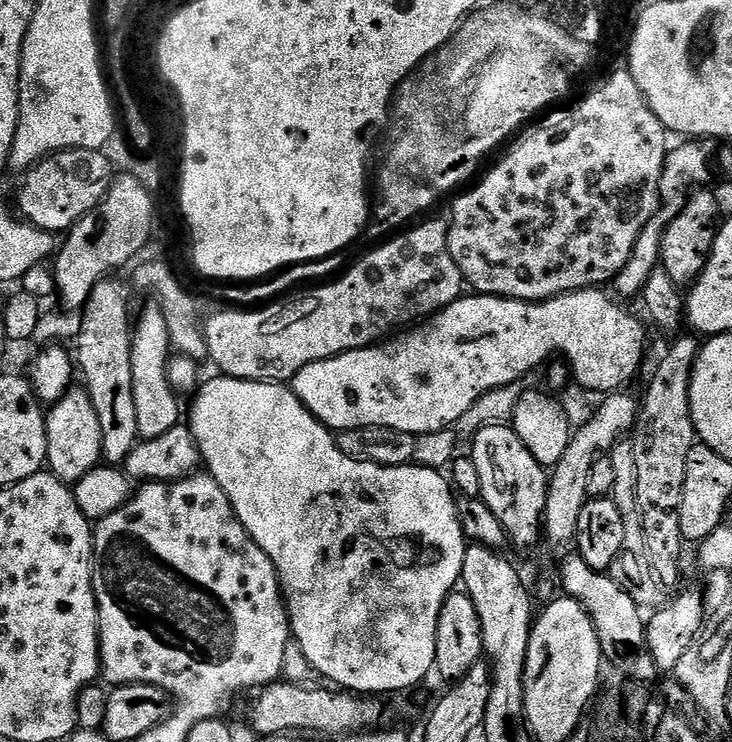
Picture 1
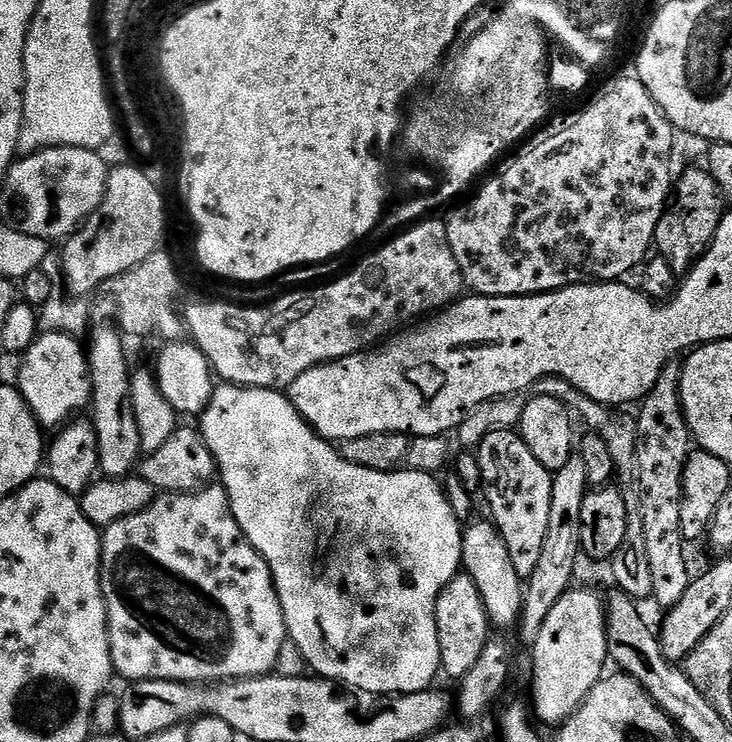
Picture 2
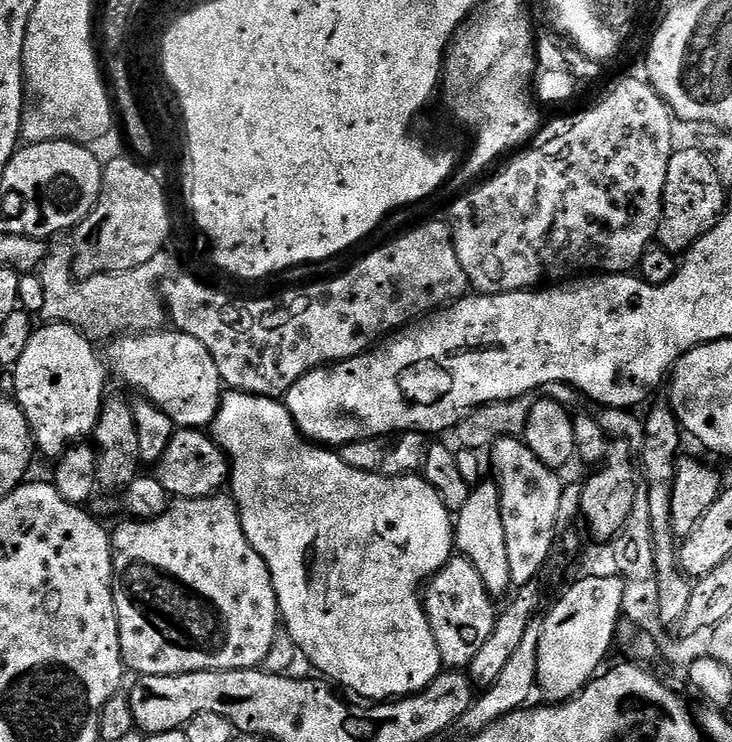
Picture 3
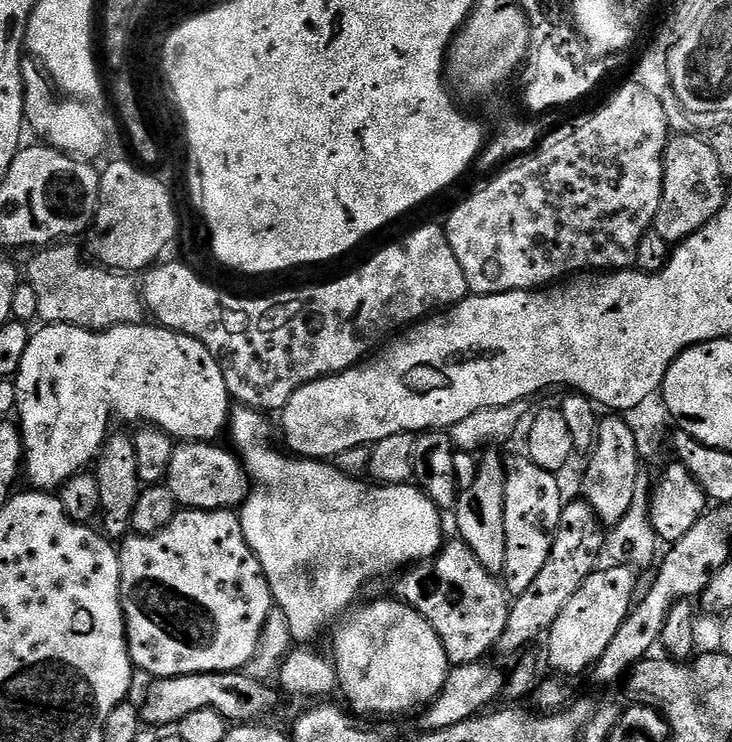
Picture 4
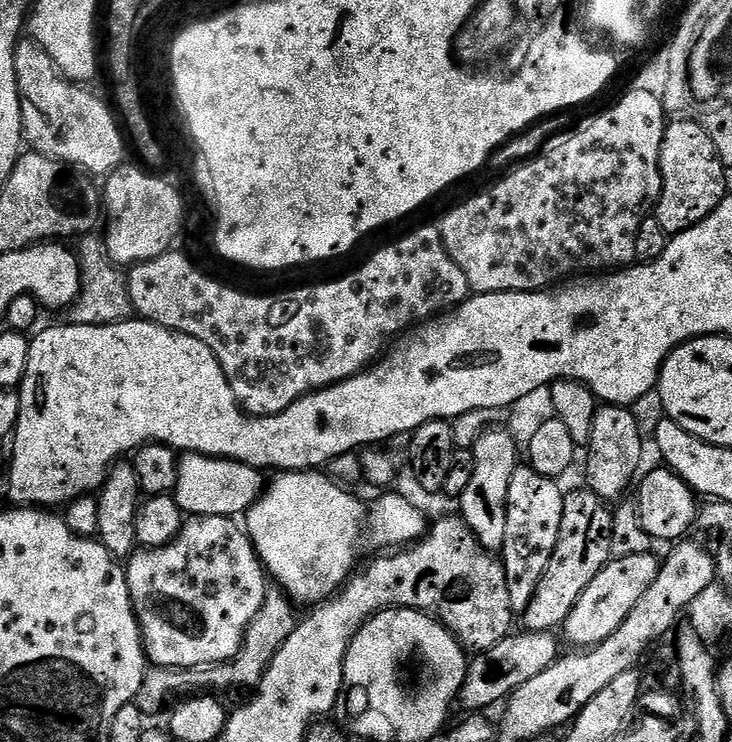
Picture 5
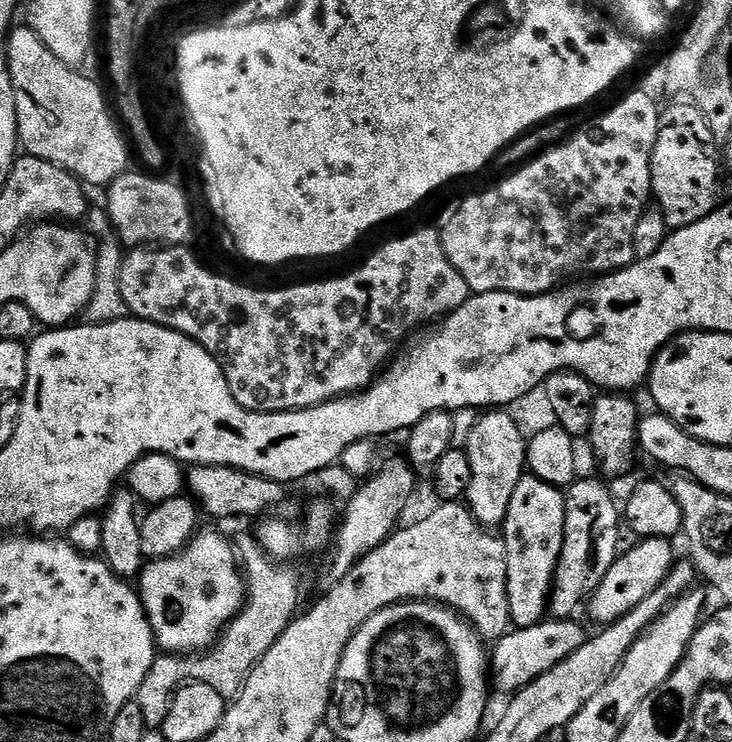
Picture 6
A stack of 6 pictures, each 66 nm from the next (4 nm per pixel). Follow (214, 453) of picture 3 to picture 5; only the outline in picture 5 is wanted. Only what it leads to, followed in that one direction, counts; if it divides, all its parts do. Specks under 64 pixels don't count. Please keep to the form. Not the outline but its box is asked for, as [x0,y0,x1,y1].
[174,452,266,517]

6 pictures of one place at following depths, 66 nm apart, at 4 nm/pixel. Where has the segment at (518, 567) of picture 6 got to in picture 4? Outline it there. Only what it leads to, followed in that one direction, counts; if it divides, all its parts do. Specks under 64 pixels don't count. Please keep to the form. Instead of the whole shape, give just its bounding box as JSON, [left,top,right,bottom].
[502,455,566,598]

